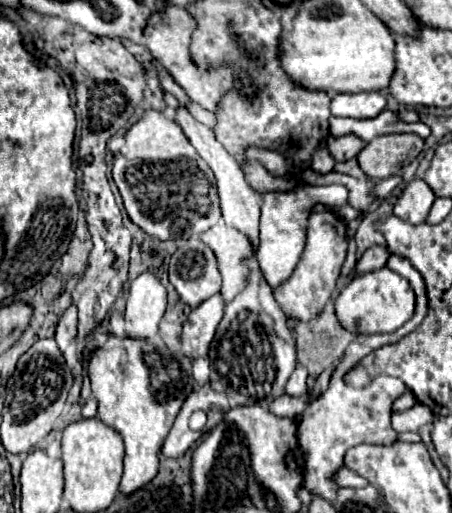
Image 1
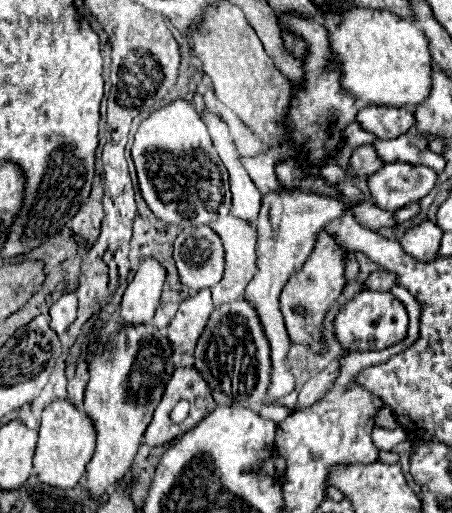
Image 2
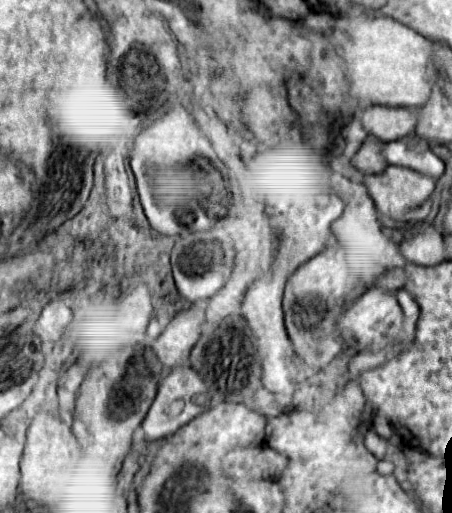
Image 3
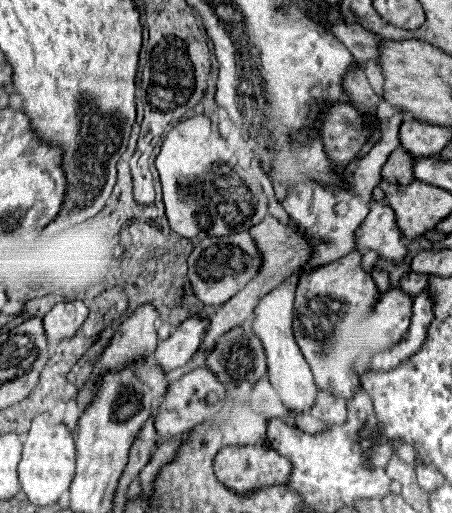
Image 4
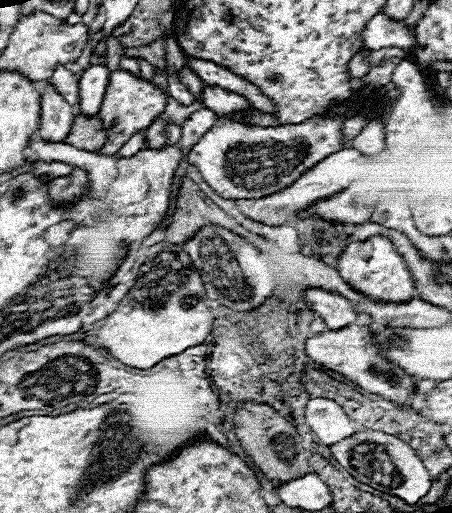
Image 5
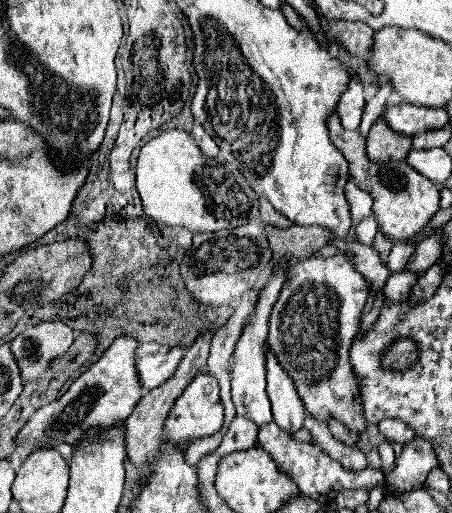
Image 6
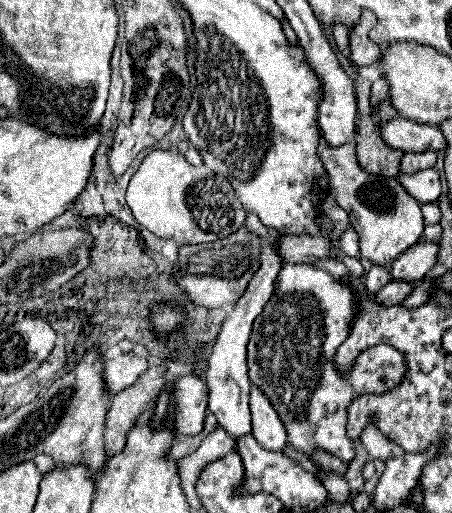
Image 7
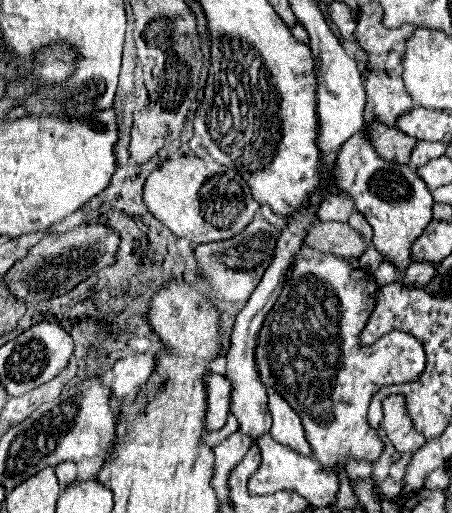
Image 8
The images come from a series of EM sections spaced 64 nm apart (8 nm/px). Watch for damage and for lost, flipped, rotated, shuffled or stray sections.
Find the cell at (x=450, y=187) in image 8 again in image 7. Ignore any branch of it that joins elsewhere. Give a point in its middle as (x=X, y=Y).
(x=432, y=213)

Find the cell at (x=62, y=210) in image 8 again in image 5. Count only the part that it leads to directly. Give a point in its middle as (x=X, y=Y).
(x=202, y=507)

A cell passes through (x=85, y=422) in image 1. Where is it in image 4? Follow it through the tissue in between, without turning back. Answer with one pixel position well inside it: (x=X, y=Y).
(x=46, y=469)

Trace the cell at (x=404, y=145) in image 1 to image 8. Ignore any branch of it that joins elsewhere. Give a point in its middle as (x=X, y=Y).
(x=391, y=197)

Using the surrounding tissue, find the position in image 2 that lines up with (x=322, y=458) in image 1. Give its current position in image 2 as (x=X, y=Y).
(x=301, y=466)

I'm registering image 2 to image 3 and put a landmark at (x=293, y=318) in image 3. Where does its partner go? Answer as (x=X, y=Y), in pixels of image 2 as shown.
(x=292, y=319)

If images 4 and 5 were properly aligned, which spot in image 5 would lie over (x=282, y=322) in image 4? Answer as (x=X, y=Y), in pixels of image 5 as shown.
(x=264, y=201)

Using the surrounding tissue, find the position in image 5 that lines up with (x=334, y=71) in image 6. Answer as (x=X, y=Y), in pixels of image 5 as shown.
(x=13, y=193)

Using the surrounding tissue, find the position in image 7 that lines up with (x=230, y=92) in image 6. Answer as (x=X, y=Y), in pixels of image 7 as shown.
(x=221, y=98)

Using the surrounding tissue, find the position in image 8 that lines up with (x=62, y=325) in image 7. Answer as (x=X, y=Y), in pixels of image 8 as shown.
(x=78, y=324)

